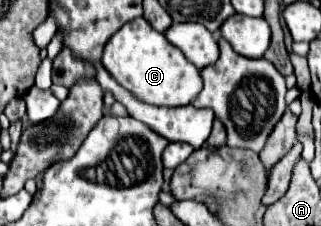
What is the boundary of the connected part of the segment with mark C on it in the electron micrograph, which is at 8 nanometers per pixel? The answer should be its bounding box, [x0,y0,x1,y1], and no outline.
[102,18,202,106]

